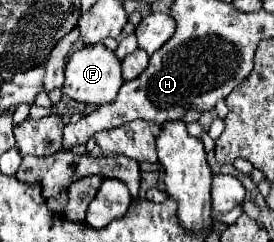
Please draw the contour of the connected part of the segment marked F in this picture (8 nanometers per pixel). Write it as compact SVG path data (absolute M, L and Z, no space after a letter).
M102 43L88 45L88 47L74 51L72 57L66 61L64 75L66 75L66 81L62 85L62 93L74 101L82 101L88 105L104 105L104 103L114 101L118 95L118 89L124 83L122 71L120 71L120 61Z

